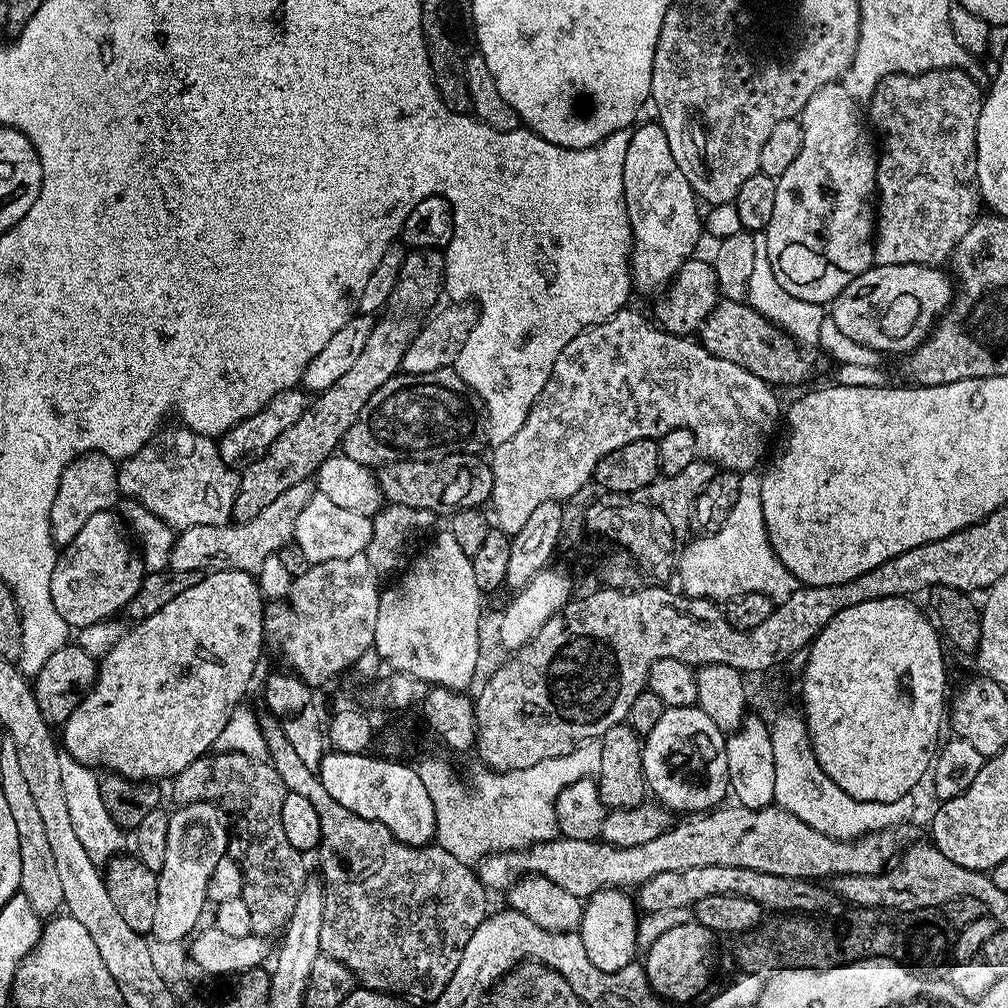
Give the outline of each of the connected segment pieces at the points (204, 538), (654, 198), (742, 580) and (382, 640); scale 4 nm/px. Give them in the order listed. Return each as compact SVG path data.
M312 480L298 482L298 486L290 486L286 494L274 498L266 510L261 510L258 518L250 518L245 524L232 522L218 526L190 526L183 529L175 537L173 552L170 554L168 567L173 572L239 572L259 573L266 558L276 554L280 548L294 540L294 526L298 522L298 514L302 514L302 506L310 502L314 495Z
M658 122L651 123L641 123L629 135L624 167L624 201L632 227L632 279L635 287L644 292L650 291L651 288L663 289L680 271L680 267L693 259L695 252L692 251L700 240L700 232L702 236L702 208L697 194L690 182L686 182L686 174L678 170L678 162L674 162L674 154L670 154L670 142L666 142L662 126Z
M756 470L743 473L738 500L720 528L689 539L685 548L683 545L678 556L678 588L683 595L723 602L739 595L758 594L779 602L790 598L790 594L802 586L794 574L782 566L778 554L774 554L770 546L766 522L762 518L760 477L761 473Z
M449 530L438 532L427 541L428 549L424 553L421 551L403 569L399 577L401 580L397 584L390 585L389 588L387 585L381 591L378 602L378 619L374 626L374 650L380 655L385 665L389 664L392 667L393 673L401 672L418 678L429 686L463 693L468 690L464 688L471 686L472 679L476 676L476 667L480 664L480 600L482 600L482 594L478 590L478 581L474 579L472 557L467 556L462 547L458 546L454 534Z

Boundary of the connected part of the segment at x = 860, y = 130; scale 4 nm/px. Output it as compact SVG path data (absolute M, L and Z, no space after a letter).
M843 83L822 86L822 90L818 90L810 102L806 102L798 119L802 126L802 150L798 150L798 158L794 158L786 174L777 179L774 215L770 217L770 226L763 235L770 254L770 266L774 266L774 278L782 282L782 290L790 290L794 298L828 306L838 293L854 282L854 278L874 264L878 148L861 105L847 92Z

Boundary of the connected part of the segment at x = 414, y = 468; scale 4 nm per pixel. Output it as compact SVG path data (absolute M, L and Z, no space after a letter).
M455 452L440 460L395 460L379 465L376 481L388 504L414 506L440 514L443 508L479 509L492 499L492 466L470 452Z

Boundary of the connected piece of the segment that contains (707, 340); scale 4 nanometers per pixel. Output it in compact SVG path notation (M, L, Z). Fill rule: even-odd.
M721 299L705 318L698 342L710 354L750 370L750 374L773 386L800 384L808 376L808 360L800 353L803 352L801 345L743 300Z

